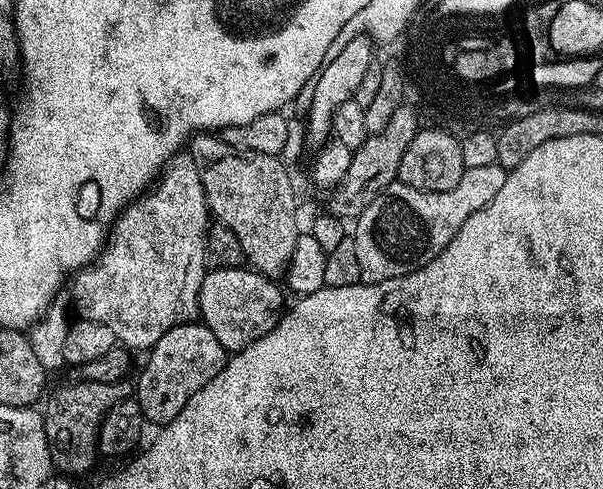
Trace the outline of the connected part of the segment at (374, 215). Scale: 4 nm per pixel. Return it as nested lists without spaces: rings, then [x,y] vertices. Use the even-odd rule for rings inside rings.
[[[497,162],[484,168],[466,168],[456,188],[448,192],[420,192],[395,181],[383,190],[357,215],[358,223],[352,226],[362,282],[383,282],[424,268],[460,232],[464,220],[472,212],[480,212],[504,188],[507,171]]]

